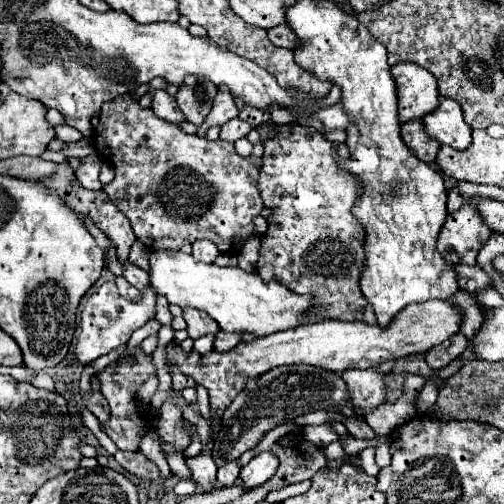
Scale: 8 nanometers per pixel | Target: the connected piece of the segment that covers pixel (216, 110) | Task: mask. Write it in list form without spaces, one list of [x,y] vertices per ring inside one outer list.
[[[219,86],[217,96],[215,96],[215,106],[211,108],[211,114],[207,116],[207,122],[203,122],[199,126],[199,134],[197,136],[205,136],[205,130],[209,126],[221,126],[225,122],[229,122],[231,118],[235,118],[239,114],[231,92],[227,90],[227,86]]]

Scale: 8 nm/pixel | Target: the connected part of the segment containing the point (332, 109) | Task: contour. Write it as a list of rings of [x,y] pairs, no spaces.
[[[341,102],[335,104],[335,106],[329,106],[329,108],[319,108],[319,112],[313,114],[313,118],[321,120],[323,126],[325,126],[327,130],[333,130],[333,128],[341,128],[341,130],[345,130],[347,124],[349,124],[347,114],[343,114]]]

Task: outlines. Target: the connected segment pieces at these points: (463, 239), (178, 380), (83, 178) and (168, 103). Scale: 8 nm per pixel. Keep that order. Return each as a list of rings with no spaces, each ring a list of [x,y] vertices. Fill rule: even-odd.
[[[465,202],[457,212],[447,216],[447,222],[437,238],[437,250],[451,264],[471,266],[491,232],[493,230],[481,222],[481,216],[471,202]]]
[[[173,372],[171,376],[173,376],[173,390],[175,390],[175,392],[181,392],[181,390],[185,390],[185,388],[195,388],[195,380],[193,380],[193,378],[183,376],[183,374],[179,374],[179,372]]]
[[[81,158],[81,168],[77,168],[77,180],[81,182],[83,188],[93,188],[101,190],[99,182],[99,168],[101,168],[101,158]]]
[[[155,90],[153,94],[155,94],[155,96],[153,96],[151,108],[153,108],[153,112],[155,112],[159,118],[163,118],[163,120],[167,120],[167,122],[171,122],[171,124],[181,124],[181,122],[185,122],[185,116],[183,116],[183,112],[179,110],[175,98],[171,98],[165,90]]]

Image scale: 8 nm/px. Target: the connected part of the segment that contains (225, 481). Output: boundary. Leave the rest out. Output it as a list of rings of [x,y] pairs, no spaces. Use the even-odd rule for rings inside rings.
[[[227,462],[225,466],[221,466],[221,468],[217,470],[217,480],[219,480],[223,486],[233,486],[233,482],[235,482],[237,476],[239,476],[239,470],[241,470],[239,462]]]

